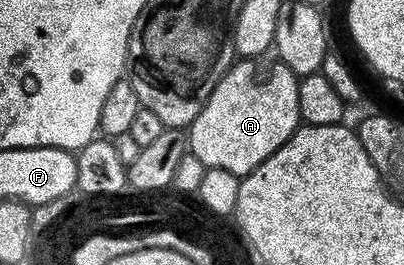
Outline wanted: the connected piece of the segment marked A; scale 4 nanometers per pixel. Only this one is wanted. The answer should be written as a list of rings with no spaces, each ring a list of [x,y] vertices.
[[[245,57],[240,61],[234,62],[233,66],[229,68],[229,72],[215,85],[211,97],[207,97],[207,101],[203,105],[199,117],[195,117],[195,121],[189,124],[187,128],[188,150],[192,152],[205,167],[227,169],[227,173],[235,173],[238,177],[250,175],[256,167],[263,165],[263,161],[267,161],[267,157],[271,157],[271,153],[275,153],[279,150],[279,148],[297,131],[301,123],[301,114],[299,113],[299,89],[297,88],[298,76],[294,75],[291,69],[287,69],[279,61],[272,61],[273,63],[261,62],[265,61],[258,61],[253,57]]]

